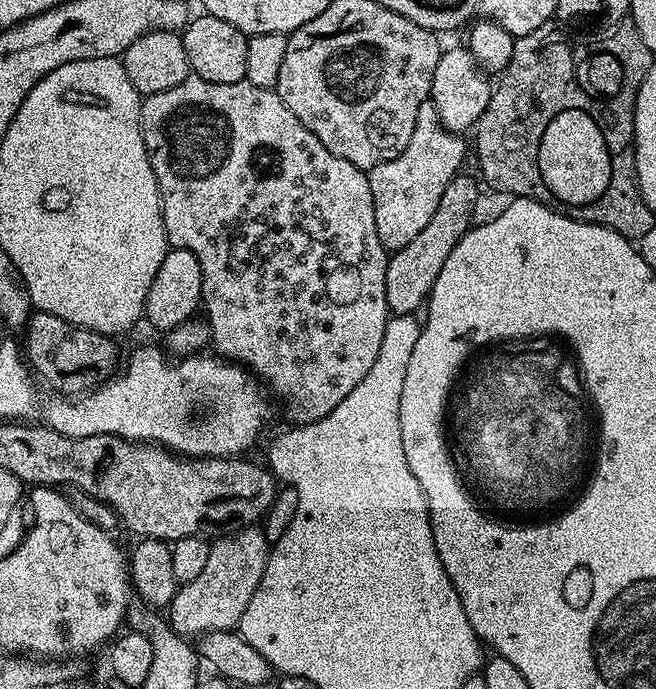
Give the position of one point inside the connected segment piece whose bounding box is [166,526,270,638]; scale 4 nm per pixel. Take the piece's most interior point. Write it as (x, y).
(215, 601)

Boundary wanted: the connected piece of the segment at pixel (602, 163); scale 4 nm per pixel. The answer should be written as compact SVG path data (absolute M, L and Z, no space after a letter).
M570 109L559 115L557 119L546 129L543 136L542 144L538 157L538 170L542 174L542 179L546 186L552 191L553 201L561 205L572 204L582 206L594 202L607 188L610 182L613 154L609 152L606 142L603 141L602 135L594 126L594 120L582 109Z

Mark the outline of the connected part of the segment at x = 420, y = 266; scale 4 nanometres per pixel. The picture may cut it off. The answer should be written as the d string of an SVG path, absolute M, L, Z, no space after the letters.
M458 174L442 190L442 198L438 202L438 210L434 210L434 218L426 222L426 227L406 246L402 246L388 258L386 270L386 302L389 313L404 316L407 312L421 311L422 305L432 292L438 274L442 274L442 265L450 258L450 250L458 246L460 239L473 227L472 211L476 208L477 177Z

